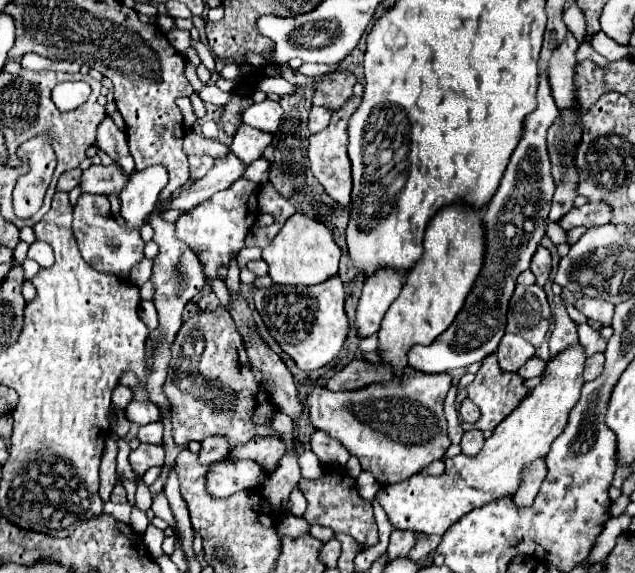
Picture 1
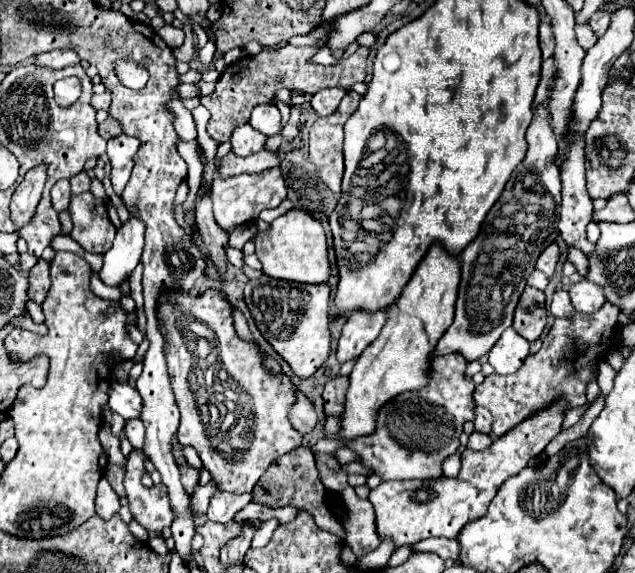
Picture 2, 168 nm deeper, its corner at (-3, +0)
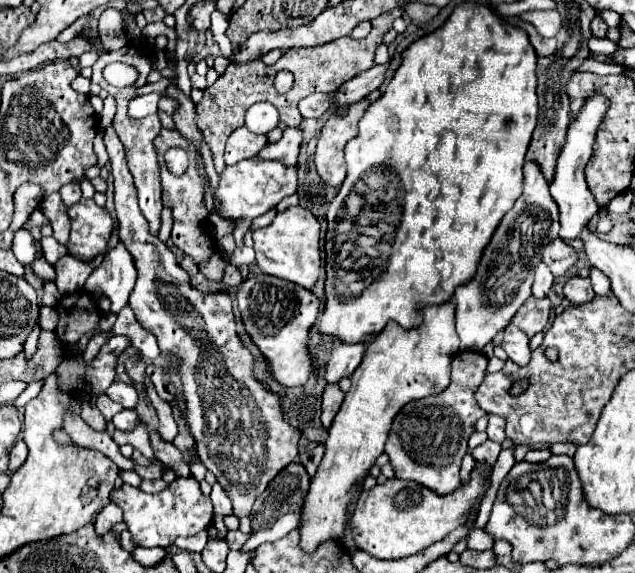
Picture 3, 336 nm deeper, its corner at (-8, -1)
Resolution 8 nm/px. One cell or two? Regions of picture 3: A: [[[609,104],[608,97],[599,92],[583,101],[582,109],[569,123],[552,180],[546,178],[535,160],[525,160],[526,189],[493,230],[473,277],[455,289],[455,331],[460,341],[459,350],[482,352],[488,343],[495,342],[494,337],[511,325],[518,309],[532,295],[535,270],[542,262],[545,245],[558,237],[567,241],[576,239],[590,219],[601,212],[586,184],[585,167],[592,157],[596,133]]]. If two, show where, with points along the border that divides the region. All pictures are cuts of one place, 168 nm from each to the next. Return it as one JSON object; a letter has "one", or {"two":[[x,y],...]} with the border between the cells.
{"A":{"two":[[551,180],[549,185],[550,193],[559,211],[559,236]]}}

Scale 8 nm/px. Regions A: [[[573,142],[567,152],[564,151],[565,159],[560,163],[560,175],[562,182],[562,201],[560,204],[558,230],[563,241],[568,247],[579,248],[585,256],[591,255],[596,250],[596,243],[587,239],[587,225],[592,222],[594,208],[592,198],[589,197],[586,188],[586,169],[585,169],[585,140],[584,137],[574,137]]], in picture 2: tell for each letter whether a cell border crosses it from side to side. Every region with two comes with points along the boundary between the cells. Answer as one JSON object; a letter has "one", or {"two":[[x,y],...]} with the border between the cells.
{"A":"one"}

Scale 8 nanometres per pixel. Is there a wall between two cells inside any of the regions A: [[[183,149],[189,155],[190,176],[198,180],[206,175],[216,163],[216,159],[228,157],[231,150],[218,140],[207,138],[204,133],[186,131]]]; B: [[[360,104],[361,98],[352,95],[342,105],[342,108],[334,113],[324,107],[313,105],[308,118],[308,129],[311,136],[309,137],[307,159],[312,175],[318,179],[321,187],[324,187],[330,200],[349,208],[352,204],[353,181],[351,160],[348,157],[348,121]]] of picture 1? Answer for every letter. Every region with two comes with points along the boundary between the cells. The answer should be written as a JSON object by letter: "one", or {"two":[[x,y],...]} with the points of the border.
{"A":{"two":[[190,156],[192,154],[207,153],[216,158]]},"B":{"two":[[333,113],[323,129],[311,134]]}}

